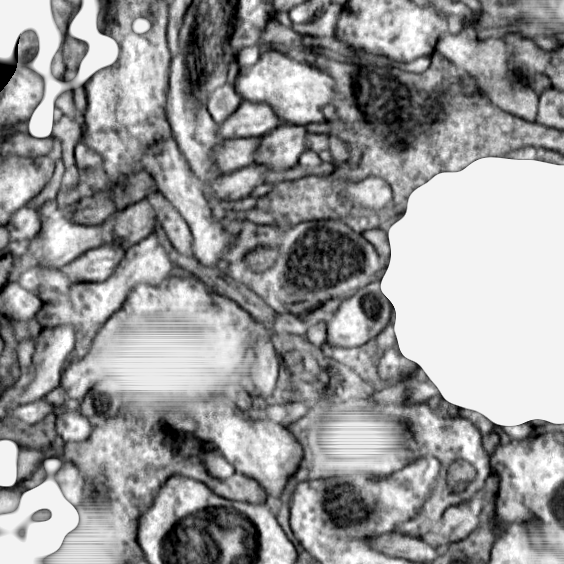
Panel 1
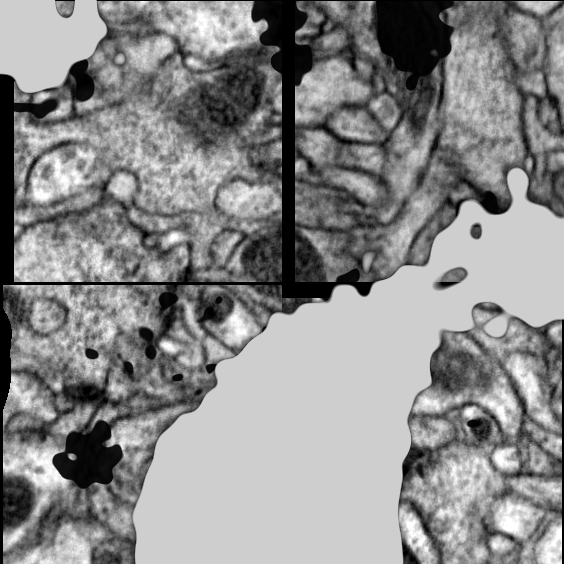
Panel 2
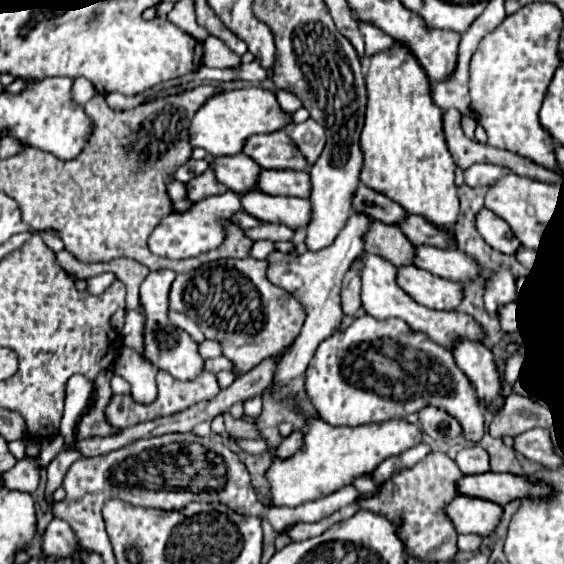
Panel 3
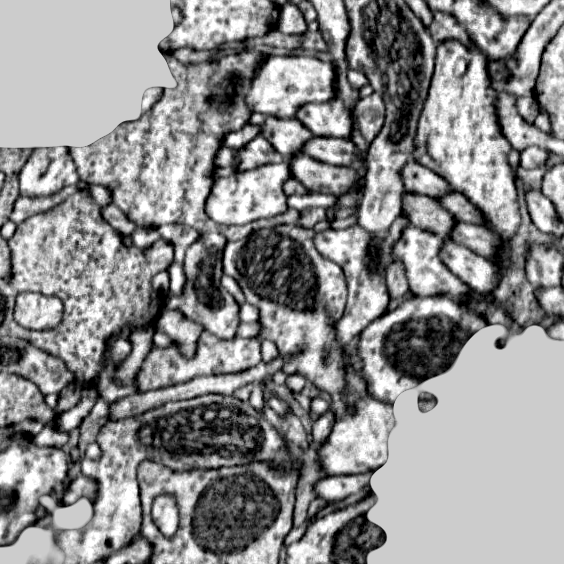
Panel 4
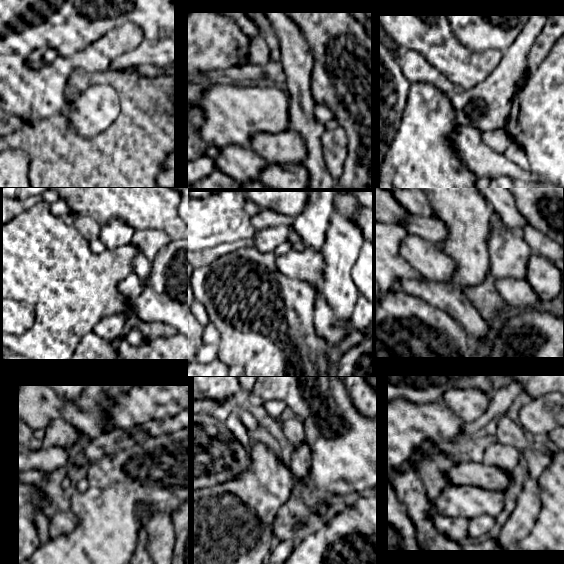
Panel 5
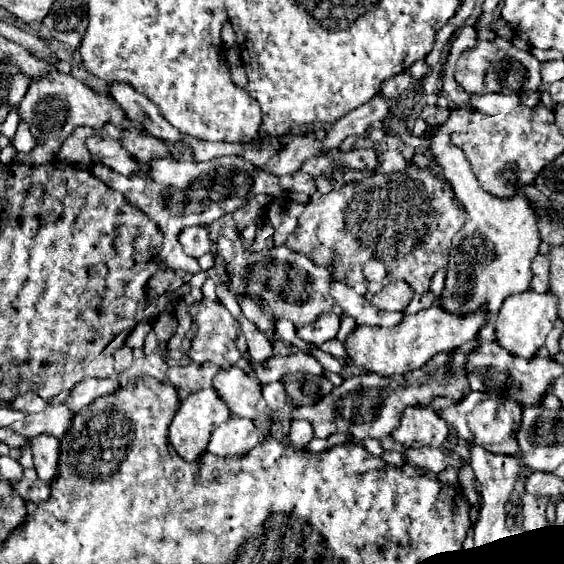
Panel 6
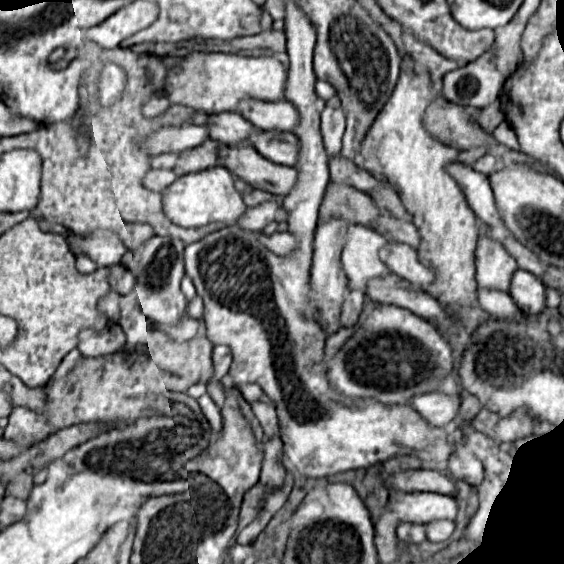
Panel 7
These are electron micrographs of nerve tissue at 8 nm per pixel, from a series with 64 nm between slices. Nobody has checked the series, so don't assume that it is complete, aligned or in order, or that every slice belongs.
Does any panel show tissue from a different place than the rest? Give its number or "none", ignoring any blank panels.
6

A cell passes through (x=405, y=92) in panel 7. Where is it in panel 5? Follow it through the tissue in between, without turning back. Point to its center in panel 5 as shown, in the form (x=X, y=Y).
(x=422, y=173)

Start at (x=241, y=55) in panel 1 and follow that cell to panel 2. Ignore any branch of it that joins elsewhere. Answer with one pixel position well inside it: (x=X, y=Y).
(x=363, y=66)

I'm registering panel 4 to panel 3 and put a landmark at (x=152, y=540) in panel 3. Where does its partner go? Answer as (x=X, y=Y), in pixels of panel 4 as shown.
(x=185, y=501)

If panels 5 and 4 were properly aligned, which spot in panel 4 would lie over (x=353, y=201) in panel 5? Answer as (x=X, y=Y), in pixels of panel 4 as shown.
(x=388, y=179)

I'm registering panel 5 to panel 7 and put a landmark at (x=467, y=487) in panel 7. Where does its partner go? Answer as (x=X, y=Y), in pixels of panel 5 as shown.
(x=504, y=479)

